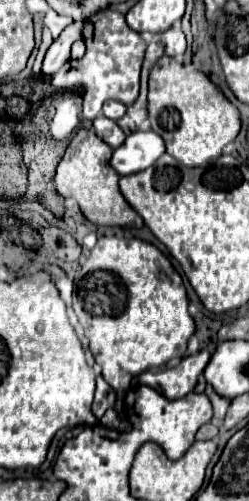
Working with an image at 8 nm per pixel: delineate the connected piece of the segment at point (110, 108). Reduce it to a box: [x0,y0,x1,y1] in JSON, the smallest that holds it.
[102,101,126,121]

